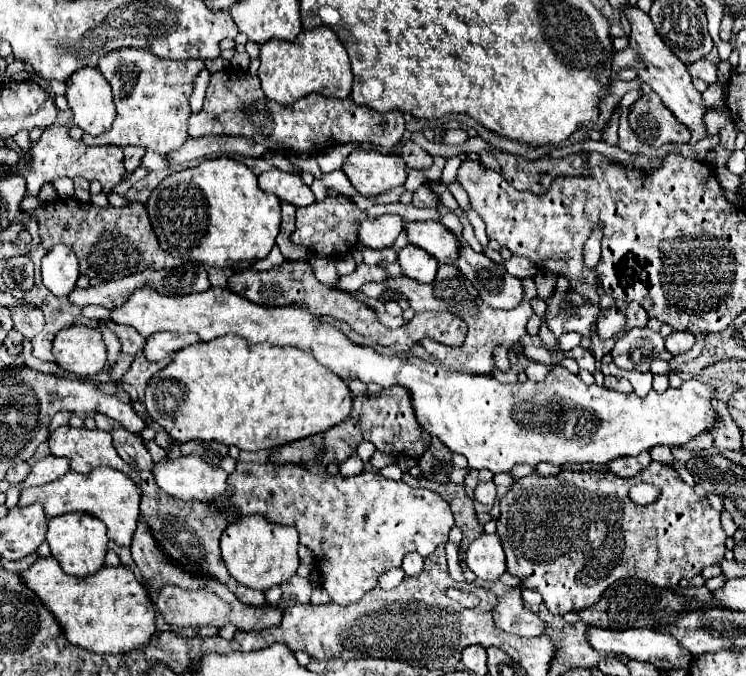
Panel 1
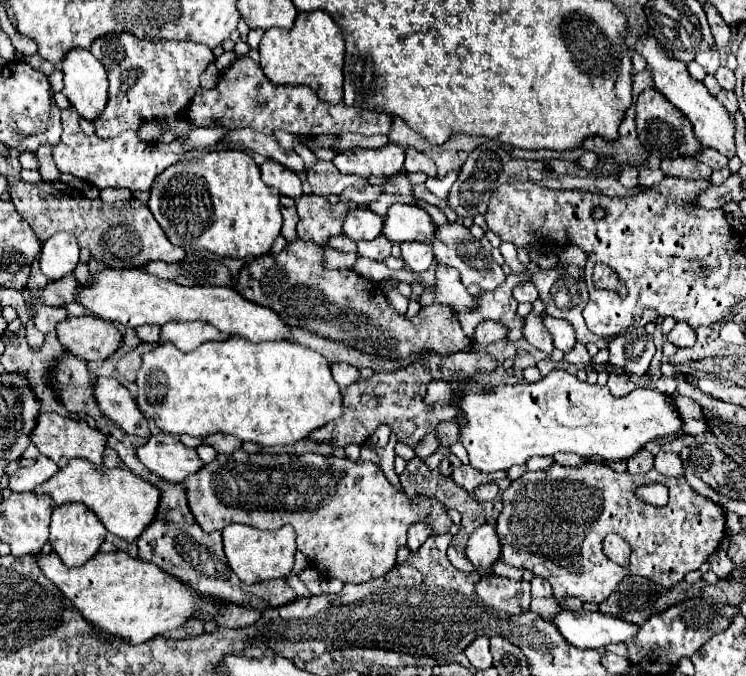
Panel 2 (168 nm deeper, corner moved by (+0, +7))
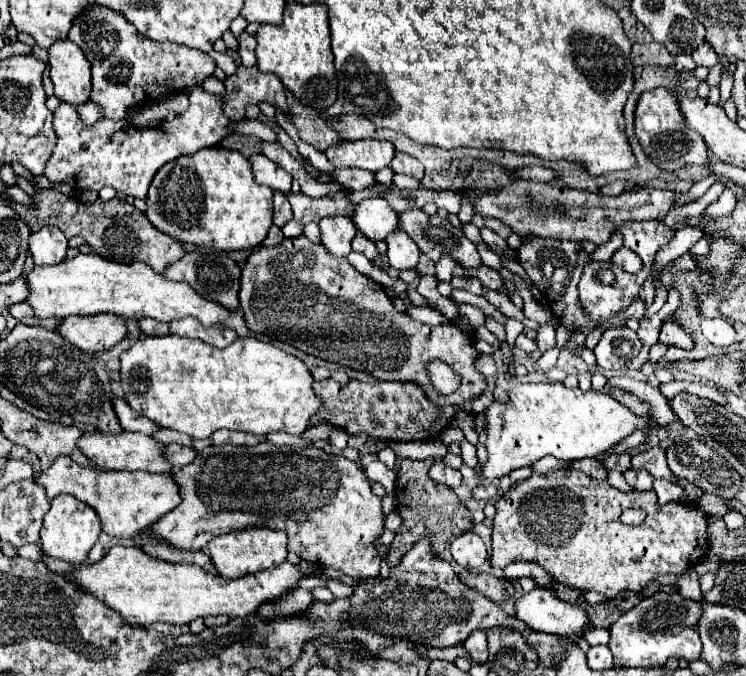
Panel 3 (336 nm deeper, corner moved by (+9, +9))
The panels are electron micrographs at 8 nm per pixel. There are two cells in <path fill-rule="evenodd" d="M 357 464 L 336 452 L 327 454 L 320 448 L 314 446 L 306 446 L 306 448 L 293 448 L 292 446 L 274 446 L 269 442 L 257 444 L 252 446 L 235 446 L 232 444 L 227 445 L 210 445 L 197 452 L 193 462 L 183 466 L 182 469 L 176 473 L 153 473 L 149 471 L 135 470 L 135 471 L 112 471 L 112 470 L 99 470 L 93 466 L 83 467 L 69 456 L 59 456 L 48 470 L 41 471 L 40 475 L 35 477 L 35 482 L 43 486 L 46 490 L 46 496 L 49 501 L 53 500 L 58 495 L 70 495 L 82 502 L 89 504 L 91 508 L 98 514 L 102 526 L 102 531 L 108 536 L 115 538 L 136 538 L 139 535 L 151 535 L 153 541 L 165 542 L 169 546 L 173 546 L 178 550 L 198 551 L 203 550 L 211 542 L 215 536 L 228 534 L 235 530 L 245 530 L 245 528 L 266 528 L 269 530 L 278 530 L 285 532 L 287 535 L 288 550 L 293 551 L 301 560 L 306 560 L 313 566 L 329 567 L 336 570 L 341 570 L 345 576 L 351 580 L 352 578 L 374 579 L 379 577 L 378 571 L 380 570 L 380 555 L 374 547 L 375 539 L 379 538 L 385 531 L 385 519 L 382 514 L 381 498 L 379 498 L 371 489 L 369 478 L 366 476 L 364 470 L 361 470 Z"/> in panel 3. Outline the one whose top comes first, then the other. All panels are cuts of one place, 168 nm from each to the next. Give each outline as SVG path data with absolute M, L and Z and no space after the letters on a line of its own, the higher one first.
M269 442L257 444L252 446L235 446L227 445L210 445L197 452L193 462L183 466L182 469L173 473L174 480L180 487L180 496L182 498L181 504L174 508L174 510L167 512L156 520L152 526L148 526L143 531L143 534L151 535L153 541L165 542L169 546L173 546L178 550L198 551L203 550L211 542L215 536L228 534L235 530L245 530L245 528L266 528L269 530L278 530L285 532L287 535L288 550L293 551L301 560L306 560L313 566L329 567L336 570L341 570L345 576L351 580L352 578L374 579L379 577L380 570L380 555L374 547L375 539L379 538L385 531L385 519L382 514L381 498L379 498L371 489L369 478L366 476L364 470L361 470L357 464L336 452L327 454L320 448L314 446L306 446L306 448L293 448L292 446L274 446Z
M69 456L56 458L48 470L41 471L41 474L35 477L35 482L46 490L49 501L58 495L70 495L89 504L100 518L102 531L119 539L142 535L145 528L152 526L156 520L182 502L180 487L172 472L103 471L93 466L80 466Z

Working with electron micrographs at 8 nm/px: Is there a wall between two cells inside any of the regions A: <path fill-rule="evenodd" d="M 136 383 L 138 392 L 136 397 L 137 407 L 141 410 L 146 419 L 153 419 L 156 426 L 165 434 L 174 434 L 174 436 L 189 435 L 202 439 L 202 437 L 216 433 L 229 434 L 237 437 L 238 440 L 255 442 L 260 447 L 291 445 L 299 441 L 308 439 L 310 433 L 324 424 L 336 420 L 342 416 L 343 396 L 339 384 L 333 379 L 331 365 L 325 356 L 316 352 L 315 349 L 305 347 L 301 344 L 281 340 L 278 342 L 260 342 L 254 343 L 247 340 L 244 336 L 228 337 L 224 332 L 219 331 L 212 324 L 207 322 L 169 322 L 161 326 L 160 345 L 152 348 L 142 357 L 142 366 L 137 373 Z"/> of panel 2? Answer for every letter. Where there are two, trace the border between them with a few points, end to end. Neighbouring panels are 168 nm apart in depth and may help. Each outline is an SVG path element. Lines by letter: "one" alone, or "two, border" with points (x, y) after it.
A: two, border (227, 336), (221, 340), (205, 341), (189, 351), (183, 351), (173, 343), (160, 343)

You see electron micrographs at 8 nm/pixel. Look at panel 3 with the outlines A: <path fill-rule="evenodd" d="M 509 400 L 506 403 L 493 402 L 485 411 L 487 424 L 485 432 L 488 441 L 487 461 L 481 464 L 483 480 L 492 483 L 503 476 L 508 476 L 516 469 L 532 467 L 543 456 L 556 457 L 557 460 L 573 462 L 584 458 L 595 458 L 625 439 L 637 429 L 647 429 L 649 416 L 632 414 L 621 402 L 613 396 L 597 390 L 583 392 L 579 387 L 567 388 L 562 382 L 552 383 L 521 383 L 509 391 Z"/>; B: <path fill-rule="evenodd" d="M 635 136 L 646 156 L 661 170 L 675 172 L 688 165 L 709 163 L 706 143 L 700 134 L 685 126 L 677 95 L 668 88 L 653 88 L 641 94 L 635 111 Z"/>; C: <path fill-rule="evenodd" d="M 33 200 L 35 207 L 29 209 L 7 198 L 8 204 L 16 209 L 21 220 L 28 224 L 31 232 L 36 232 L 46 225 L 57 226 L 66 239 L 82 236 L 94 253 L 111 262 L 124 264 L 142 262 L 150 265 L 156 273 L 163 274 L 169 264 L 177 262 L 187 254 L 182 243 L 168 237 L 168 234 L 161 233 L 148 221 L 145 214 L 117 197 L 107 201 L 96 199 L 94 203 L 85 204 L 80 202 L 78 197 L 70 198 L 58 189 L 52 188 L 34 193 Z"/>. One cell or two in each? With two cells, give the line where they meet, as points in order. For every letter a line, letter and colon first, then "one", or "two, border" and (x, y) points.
A: one
B: one
C: one

